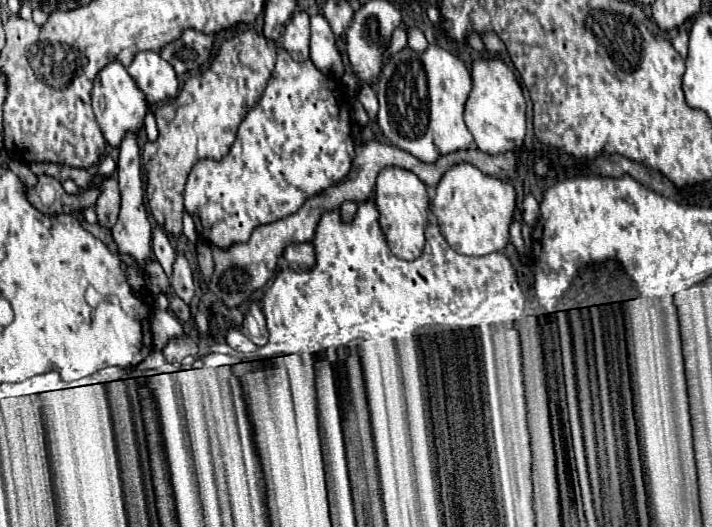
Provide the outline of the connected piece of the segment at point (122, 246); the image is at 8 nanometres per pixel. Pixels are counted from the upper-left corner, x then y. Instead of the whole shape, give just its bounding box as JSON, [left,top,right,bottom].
[112,132,152,266]

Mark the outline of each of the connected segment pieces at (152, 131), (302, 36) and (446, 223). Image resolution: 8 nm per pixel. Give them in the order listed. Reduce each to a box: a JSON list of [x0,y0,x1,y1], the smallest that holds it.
[[144,108,158,142],[282,12,310,62],[430,164,516,256]]

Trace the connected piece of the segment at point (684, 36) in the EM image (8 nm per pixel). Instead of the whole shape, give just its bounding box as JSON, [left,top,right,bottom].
[672,30,688,58]

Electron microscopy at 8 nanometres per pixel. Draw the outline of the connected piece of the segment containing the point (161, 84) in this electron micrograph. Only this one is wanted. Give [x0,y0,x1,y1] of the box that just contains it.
[128,52,178,106]

